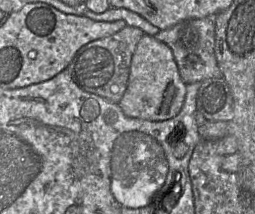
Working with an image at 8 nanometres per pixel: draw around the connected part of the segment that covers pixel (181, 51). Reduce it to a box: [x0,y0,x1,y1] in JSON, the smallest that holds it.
[154,16,222,84]

